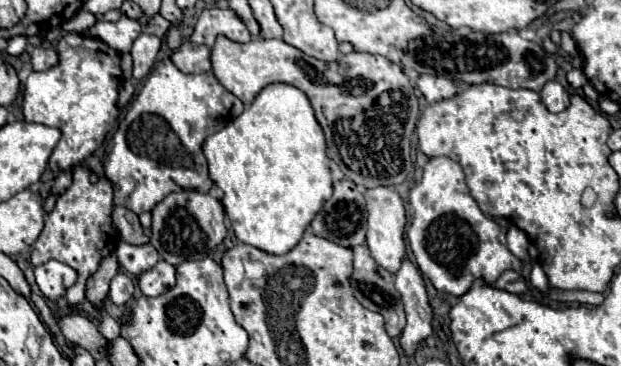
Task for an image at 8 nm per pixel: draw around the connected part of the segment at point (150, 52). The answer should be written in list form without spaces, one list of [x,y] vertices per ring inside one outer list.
[[[139,34],[137,36],[137,40],[131,46],[133,78],[135,80],[143,80],[149,74],[155,58],[157,58],[159,48],[161,48],[161,40],[157,36],[149,36],[149,34]]]

